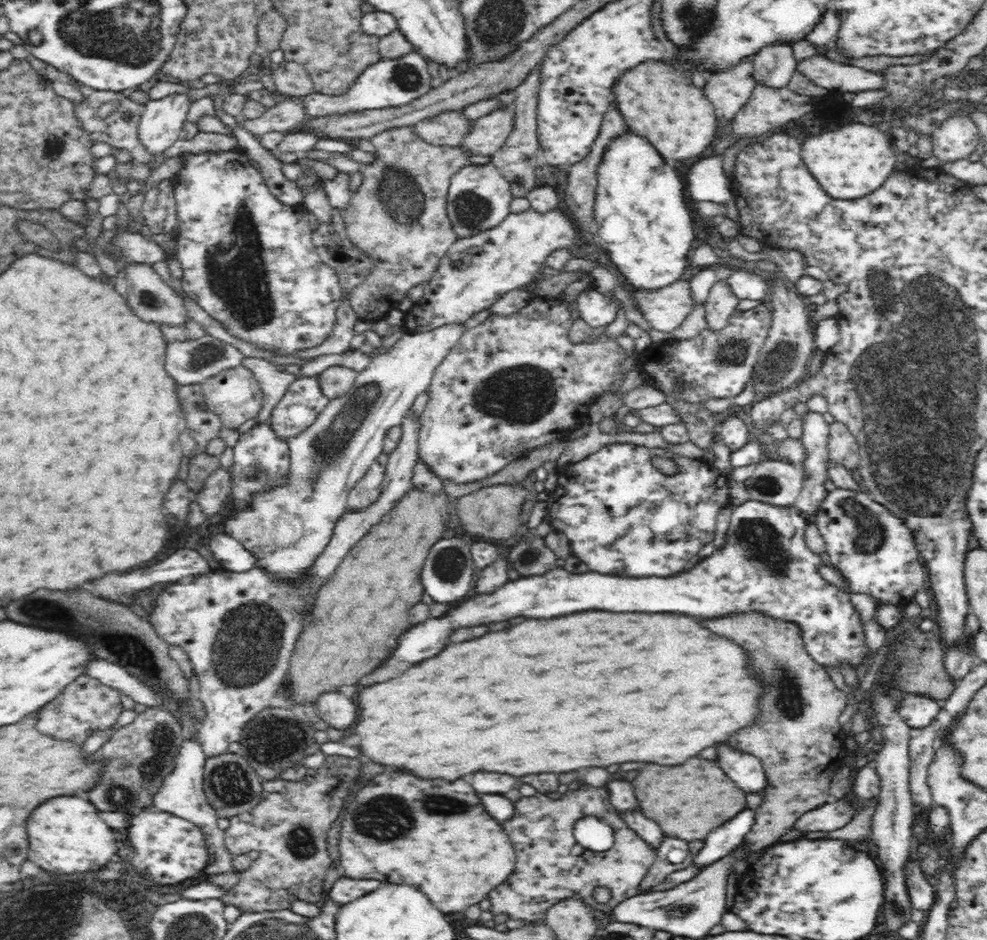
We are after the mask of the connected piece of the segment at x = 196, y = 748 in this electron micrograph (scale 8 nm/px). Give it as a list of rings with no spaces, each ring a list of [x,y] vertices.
[[[187,739],[179,748],[176,764],[172,774],[166,777],[162,788],[155,794],[154,804],[156,810],[169,812],[174,816],[179,816],[184,820],[189,820],[195,824],[204,835],[207,851],[208,866],[204,870],[204,875],[238,875],[239,872],[234,867],[235,855],[229,852],[226,844],[225,830],[218,826],[217,810],[208,802],[204,788],[204,769],[207,756],[203,748],[196,741]]]

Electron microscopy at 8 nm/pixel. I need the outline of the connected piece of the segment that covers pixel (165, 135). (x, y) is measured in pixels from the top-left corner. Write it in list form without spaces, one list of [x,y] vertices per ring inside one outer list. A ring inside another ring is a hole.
[[[188,91],[150,100],[142,106],[139,135],[150,152],[160,154],[178,140],[193,103]]]

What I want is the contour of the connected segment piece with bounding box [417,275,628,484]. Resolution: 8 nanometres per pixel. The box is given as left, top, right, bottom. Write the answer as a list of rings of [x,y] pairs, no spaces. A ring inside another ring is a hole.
[[[589,275],[582,280],[572,282],[567,286],[563,295],[560,297],[542,298],[542,295],[533,293],[532,298],[516,312],[512,314],[500,314],[499,312],[491,313],[488,319],[473,328],[466,329],[462,334],[458,344],[446,355],[446,358],[436,367],[429,392],[431,399],[427,402],[423,413],[418,420],[418,442],[417,456],[418,464],[423,464],[427,467],[427,471],[434,474],[441,482],[442,480],[450,480],[454,484],[470,484],[476,480],[490,478],[498,472],[502,472],[508,464],[521,459],[531,449],[542,448],[547,444],[554,444],[555,441],[566,442],[574,428],[587,424],[588,410],[595,398],[610,392],[614,386],[620,386],[626,380],[626,372],[622,370],[622,364],[628,360],[626,349],[622,348],[616,339],[617,336],[610,334],[596,334],[596,336],[588,336],[584,342],[576,343],[571,340],[570,330],[572,330],[572,316],[570,306],[576,303],[577,296],[586,287],[590,286],[591,279]]]

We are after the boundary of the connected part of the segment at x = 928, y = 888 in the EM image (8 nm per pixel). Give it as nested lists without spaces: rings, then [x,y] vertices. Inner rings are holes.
[[[913,861],[907,868],[909,868],[907,870],[908,890],[914,910],[930,912],[936,902],[937,891],[928,882],[929,875],[921,869],[918,863]]]

